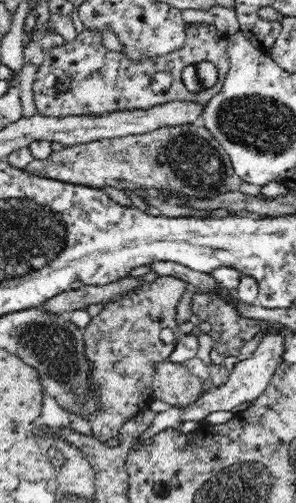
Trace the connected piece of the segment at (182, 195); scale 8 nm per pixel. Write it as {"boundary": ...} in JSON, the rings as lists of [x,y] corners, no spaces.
{"boundary":[[[201,122],[158,127],[142,136],[66,145],[46,159],[33,158],[25,170],[84,187],[116,187],[141,195],[145,195],[149,189],[156,189],[159,199],[174,204],[177,204],[176,201],[205,200],[235,192],[242,185],[242,178],[236,175],[226,150]]]}

